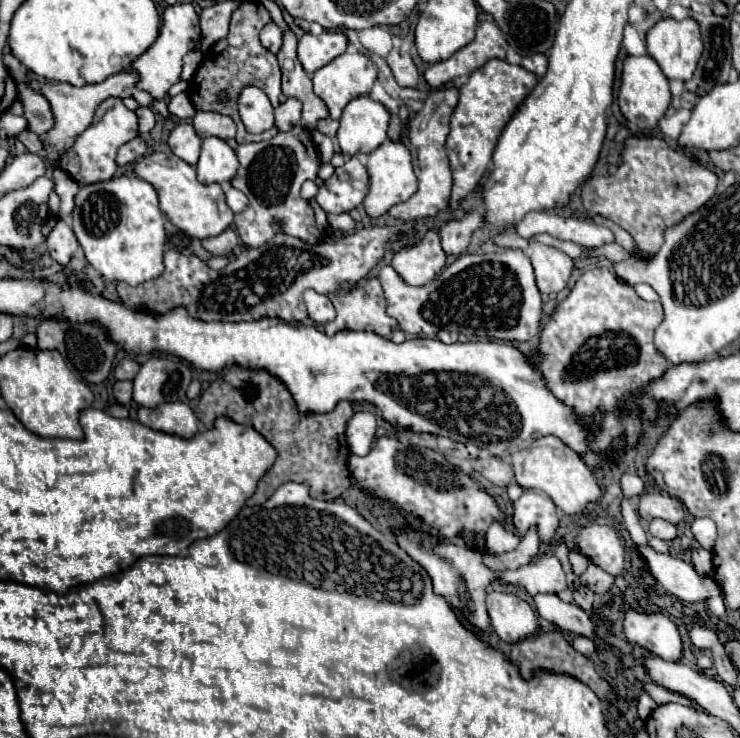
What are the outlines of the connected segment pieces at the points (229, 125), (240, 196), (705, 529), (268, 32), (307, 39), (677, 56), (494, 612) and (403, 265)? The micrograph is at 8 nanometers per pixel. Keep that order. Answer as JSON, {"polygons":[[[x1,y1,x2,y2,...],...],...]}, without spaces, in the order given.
{"polygons":[[[196,111,192,125,196,129,196,135,202,139,218,137,230,141,236,135,236,123,232,121,232,117,214,111]],[[224,185,224,193,226,193,226,203,228,203,228,207,230,207,234,213,240,213,240,211,246,209,248,199,246,199,246,195,244,195,242,191,234,189,232,185]],[[696,519,692,523,692,535,700,543,700,547,712,551,714,541,716,541,716,523,712,519]],[[270,21,268,25,264,25,264,29,260,31,260,41,262,41,262,45,264,45,266,49,270,49,272,53,278,53,278,51,280,51,280,47,282,47,282,37,284,37,284,33,282,33,282,29,280,29,274,21]],[[324,31,322,35,306,33,298,41,298,59,306,73,314,73,342,55,348,47,348,39,340,31]],[[670,17,658,21,648,33,646,33,646,55,650,55,666,75,666,79,676,79,676,81,688,81,692,79,692,73,696,69,696,63,702,55,702,39,700,39,700,29,698,23,690,17,682,21,674,21]],[[490,591,486,595,486,611,494,633,506,643,518,643,538,629,532,607,514,593]],[[428,231,424,239,420,239,412,247,402,249,390,261,402,281,412,287,422,287,430,283,442,271,444,263,446,255,440,247,440,237,434,231]]]}

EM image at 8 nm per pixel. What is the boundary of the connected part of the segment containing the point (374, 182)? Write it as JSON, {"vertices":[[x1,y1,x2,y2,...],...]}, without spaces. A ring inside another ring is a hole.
{"vertices":[[386,139,376,151,372,151,368,155,366,169,368,169,368,175,370,175,370,191,368,191,362,205,364,205,364,209,370,217,380,217,392,205,408,201,418,189,418,179,416,179,414,169,412,169,412,155,410,155,408,147,402,145,402,143,394,143,394,141]]}

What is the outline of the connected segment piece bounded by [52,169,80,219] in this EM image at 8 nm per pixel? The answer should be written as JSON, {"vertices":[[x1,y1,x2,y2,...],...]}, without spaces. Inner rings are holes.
{"vertices":[[56,169,56,175,52,175,52,179,56,183,56,193,62,199,62,205,58,209,58,217,64,219,74,209,74,195,78,193,80,185,78,183,72,183,72,179,68,179,68,175,64,175,62,169]]}

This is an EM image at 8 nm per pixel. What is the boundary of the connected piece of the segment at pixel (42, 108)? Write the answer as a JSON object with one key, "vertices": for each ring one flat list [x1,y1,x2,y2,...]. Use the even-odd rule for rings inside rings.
{"vertices":[[18,85,18,99,24,105,24,117,32,133,42,135,44,131,48,131,48,127,52,127,52,111,42,95,28,91,28,87,24,85]]}

